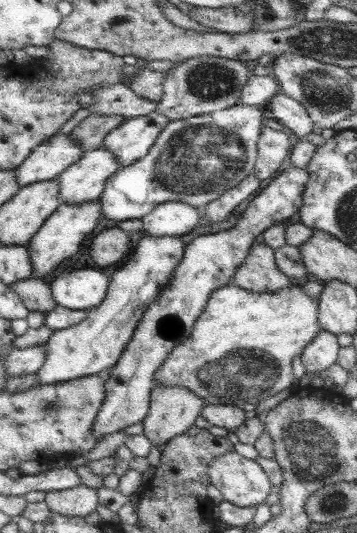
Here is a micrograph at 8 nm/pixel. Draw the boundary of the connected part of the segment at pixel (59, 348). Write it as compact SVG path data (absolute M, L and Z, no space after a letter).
M170 236L143 237L126 259L127 265L111 276L110 293L107 293L106 300L98 308L89 310L87 317L82 322L62 330L55 330L51 334L49 341L45 343L47 346L45 363L37 373L39 384L61 384L69 380L95 376L107 367L113 368L121 359L122 353L126 351L127 344L134 336L138 323L142 321L147 308L154 305L158 301L159 294L169 286L169 281L173 279L176 268L182 263L187 239Z

